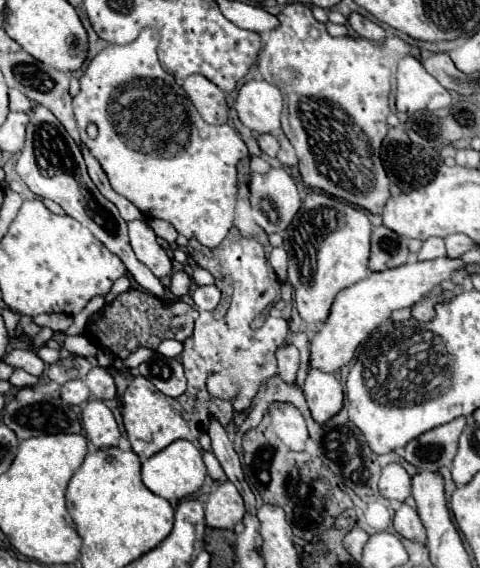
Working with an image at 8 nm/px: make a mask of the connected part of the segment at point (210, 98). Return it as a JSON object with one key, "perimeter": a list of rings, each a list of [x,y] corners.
{"perimeter":[[[189,75],[183,83],[185,93],[207,123],[223,125],[229,119],[225,93],[203,75]]]}

